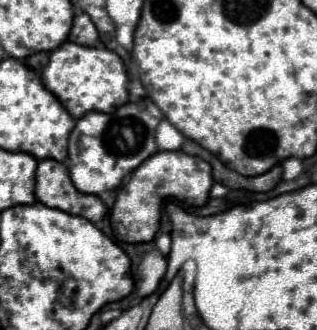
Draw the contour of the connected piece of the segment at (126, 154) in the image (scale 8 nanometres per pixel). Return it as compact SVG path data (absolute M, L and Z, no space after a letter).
M142 98L138 102L128 102L112 114L88 112L80 118L68 138L68 162L66 168L74 186L86 194L102 194L106 190L114 190L122 184L122 180L142 164L142 160L150 158L156 148L156 128L162 120L160 110L148 100Z

